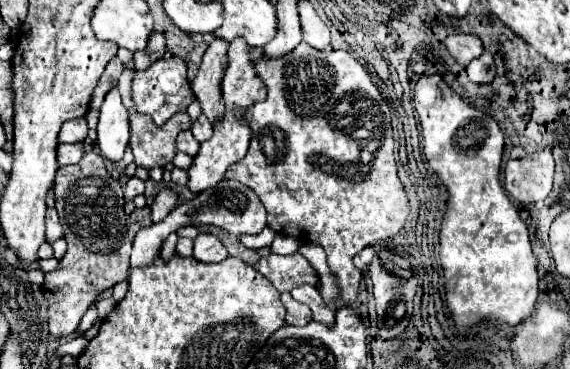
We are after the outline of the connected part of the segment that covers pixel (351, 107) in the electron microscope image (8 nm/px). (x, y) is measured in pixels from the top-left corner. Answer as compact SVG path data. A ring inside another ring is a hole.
M300 43L286 57L272 61L264 57L258 59L256 71L268 87L268 97L246 111L252 129L250 149L242 161L228 167L226 177L238 179L256 191L268 211L270 229L324 247L328 269L334 273L334 281L340 289L334 305L352 305L358 297L362 277L352 263L354 255L376 241L396 237L410 215L408 195L394 163L390 107L360 61L350 53L334 49L318 51Z

